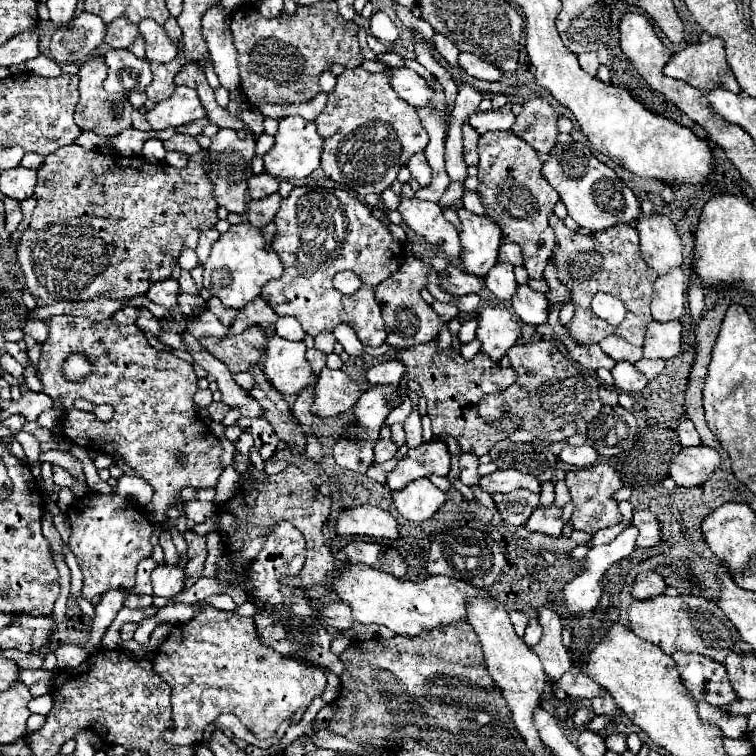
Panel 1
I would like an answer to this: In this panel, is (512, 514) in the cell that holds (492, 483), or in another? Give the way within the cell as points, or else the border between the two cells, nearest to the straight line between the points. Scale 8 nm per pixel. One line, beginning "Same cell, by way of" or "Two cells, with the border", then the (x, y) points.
Two cells, with the border (492, 495), (498, 493), (508, 494), (509, 492), (512, 492), (516, 489), (527, 489), (531, 492), (539, 493)

